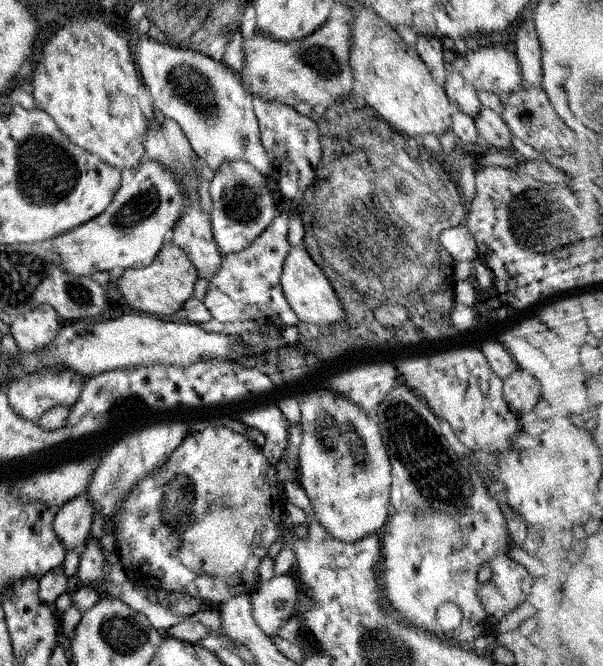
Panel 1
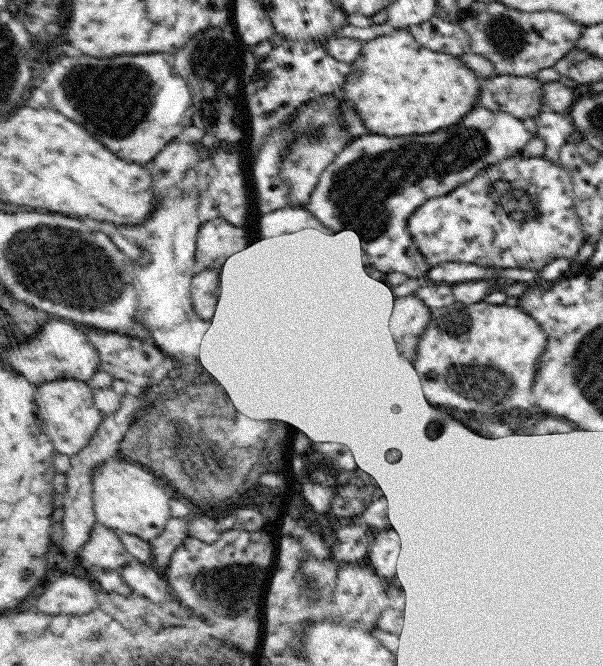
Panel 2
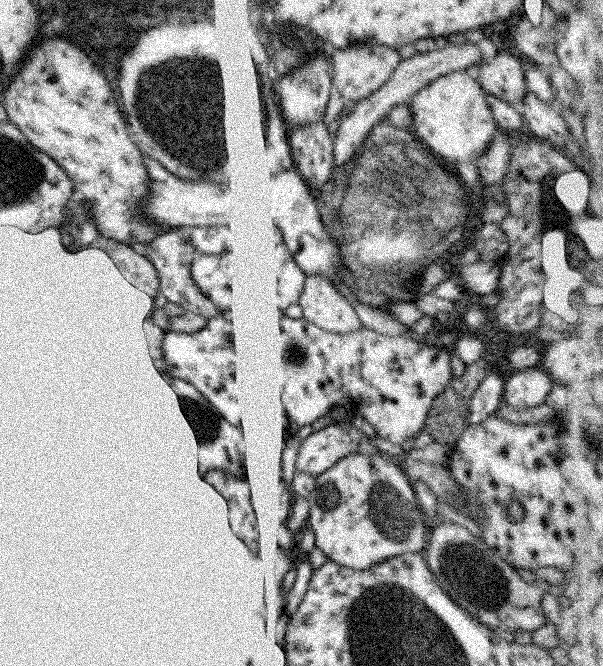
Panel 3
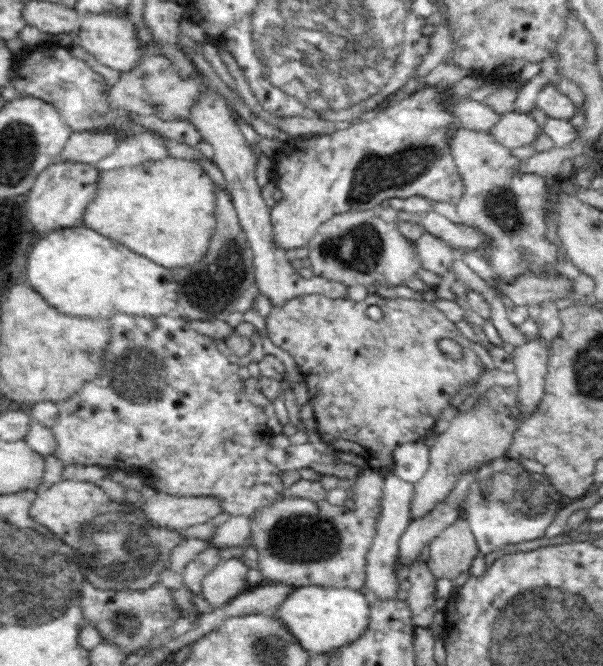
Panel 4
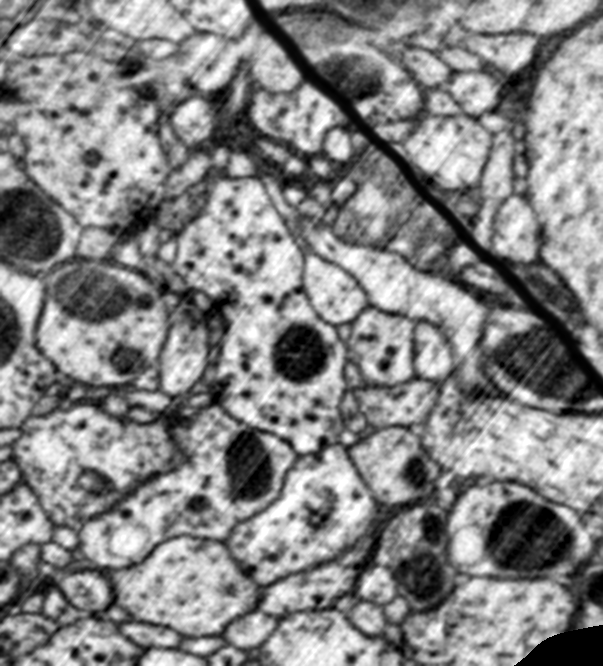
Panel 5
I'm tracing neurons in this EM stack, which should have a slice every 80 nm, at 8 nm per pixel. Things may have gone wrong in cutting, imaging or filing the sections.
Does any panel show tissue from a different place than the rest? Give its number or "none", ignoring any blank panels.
4

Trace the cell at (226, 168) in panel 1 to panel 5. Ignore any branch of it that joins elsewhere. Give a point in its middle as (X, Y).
(433, 360)

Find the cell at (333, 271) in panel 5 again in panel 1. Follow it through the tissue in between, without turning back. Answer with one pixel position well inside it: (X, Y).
(309, 295)

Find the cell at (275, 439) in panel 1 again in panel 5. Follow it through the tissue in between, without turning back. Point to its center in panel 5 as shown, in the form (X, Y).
(229, 473)

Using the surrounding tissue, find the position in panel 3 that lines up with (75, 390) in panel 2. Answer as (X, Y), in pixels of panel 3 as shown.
(339, 80)

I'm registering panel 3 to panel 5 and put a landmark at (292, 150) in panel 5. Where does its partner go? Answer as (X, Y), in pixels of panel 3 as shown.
(478, 312)

